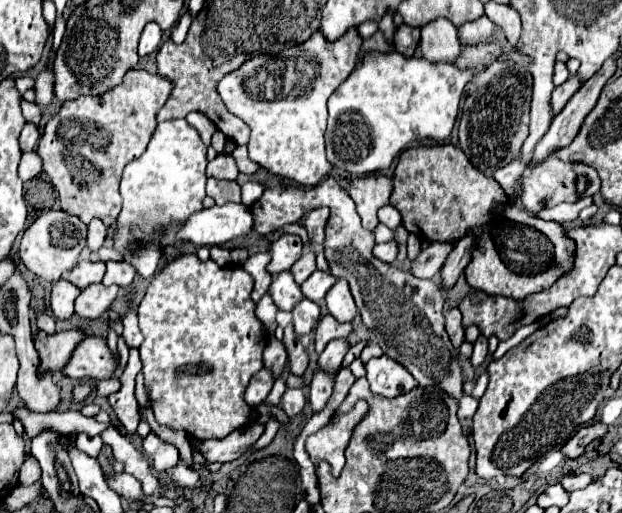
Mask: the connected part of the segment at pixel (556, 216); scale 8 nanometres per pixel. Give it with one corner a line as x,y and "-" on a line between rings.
591,196
581,198
580,200
570,204
570,202
564,202
564,204
558,204
558,206
552,206
552,208
544,208
540,212
536,212
538,218
544,218
544,220
558,220
558,222
574,222
578,220
578,214
582,208
586,208
594,204

